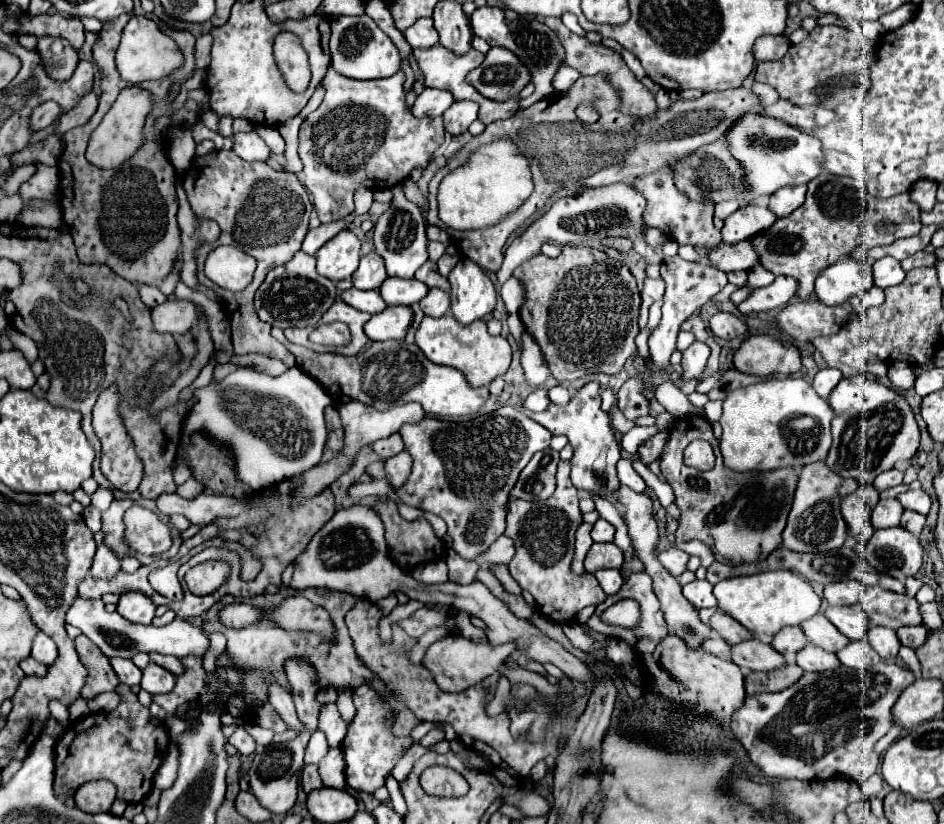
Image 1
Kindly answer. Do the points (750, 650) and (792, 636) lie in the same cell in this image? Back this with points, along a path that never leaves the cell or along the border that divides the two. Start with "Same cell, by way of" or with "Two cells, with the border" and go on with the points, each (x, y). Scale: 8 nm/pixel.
Two cells, with the border (770, 644), (773, 646), (773, 649), (776, 649), (779, 653), (781, 653), (781, 655), (784, 655), (788, 662)

